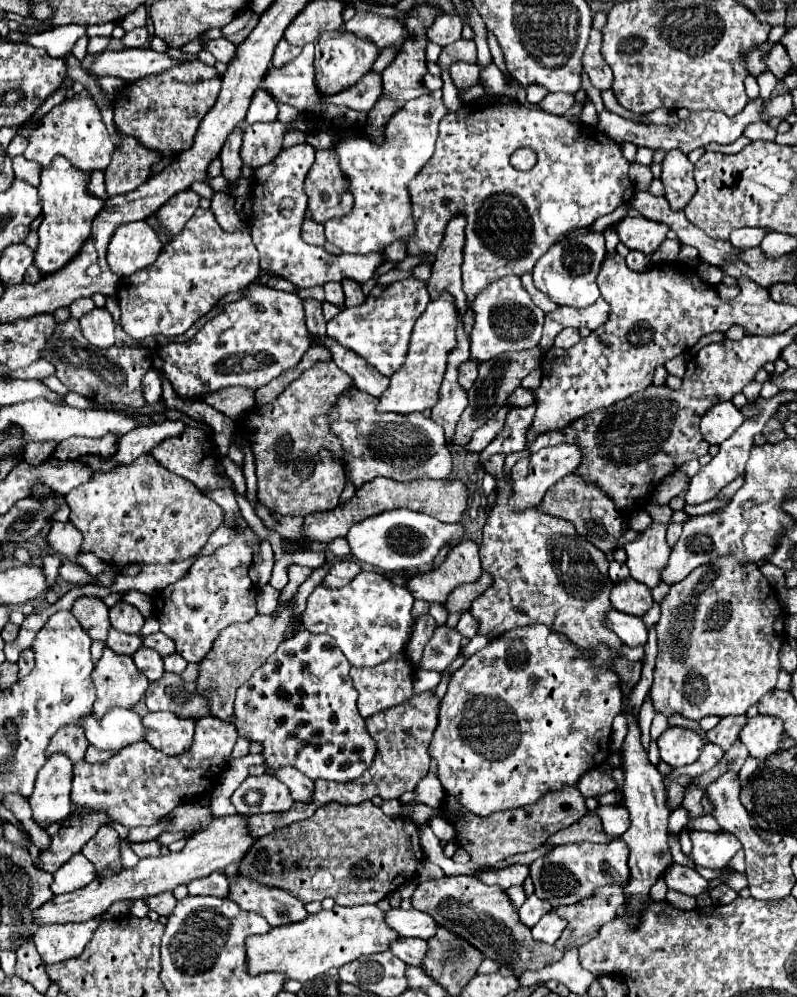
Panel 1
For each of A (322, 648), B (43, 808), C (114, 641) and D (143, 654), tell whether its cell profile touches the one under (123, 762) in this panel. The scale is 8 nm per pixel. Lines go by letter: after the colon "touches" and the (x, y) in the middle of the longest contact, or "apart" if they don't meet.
A: touches (236, 727)
B: touches (70, 786)
C: apart
D: apart

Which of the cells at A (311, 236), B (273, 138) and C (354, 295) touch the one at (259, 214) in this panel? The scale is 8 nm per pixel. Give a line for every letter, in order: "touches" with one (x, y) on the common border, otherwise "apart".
A: touches (303, 239)
B: touches (269, 162)
C: touches (351, 280)

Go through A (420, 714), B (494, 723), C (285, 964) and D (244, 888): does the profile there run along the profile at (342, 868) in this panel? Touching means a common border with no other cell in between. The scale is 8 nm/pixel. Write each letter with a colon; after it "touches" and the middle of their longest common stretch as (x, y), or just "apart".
A: touches (313, 814)
B: apart
C: touches (356, 904)
D: touches (272, 887)

